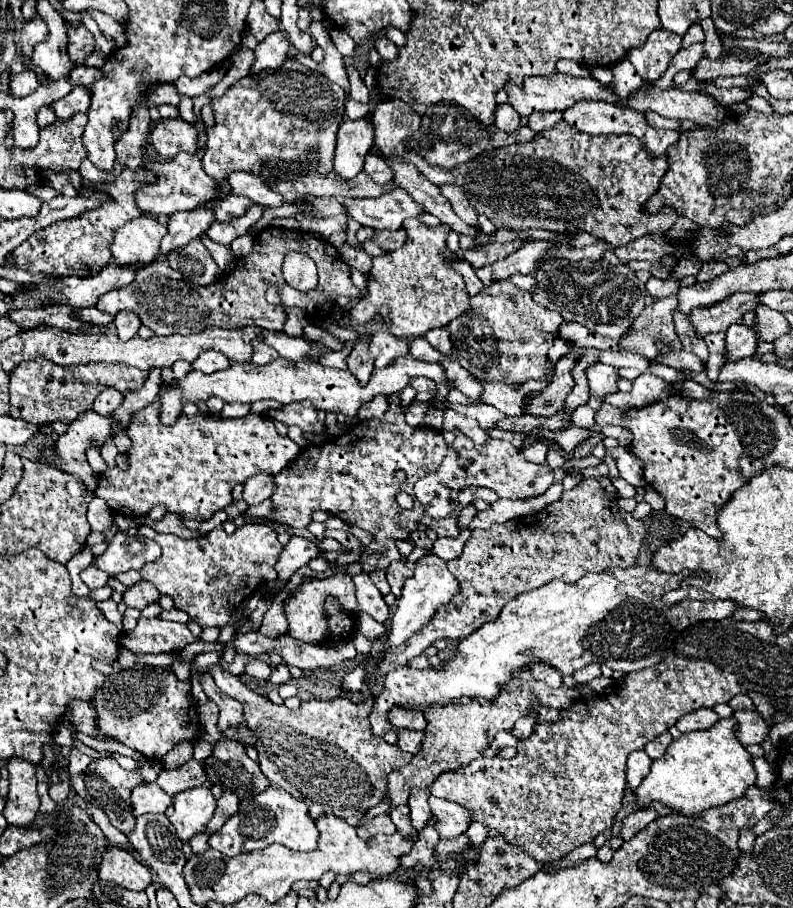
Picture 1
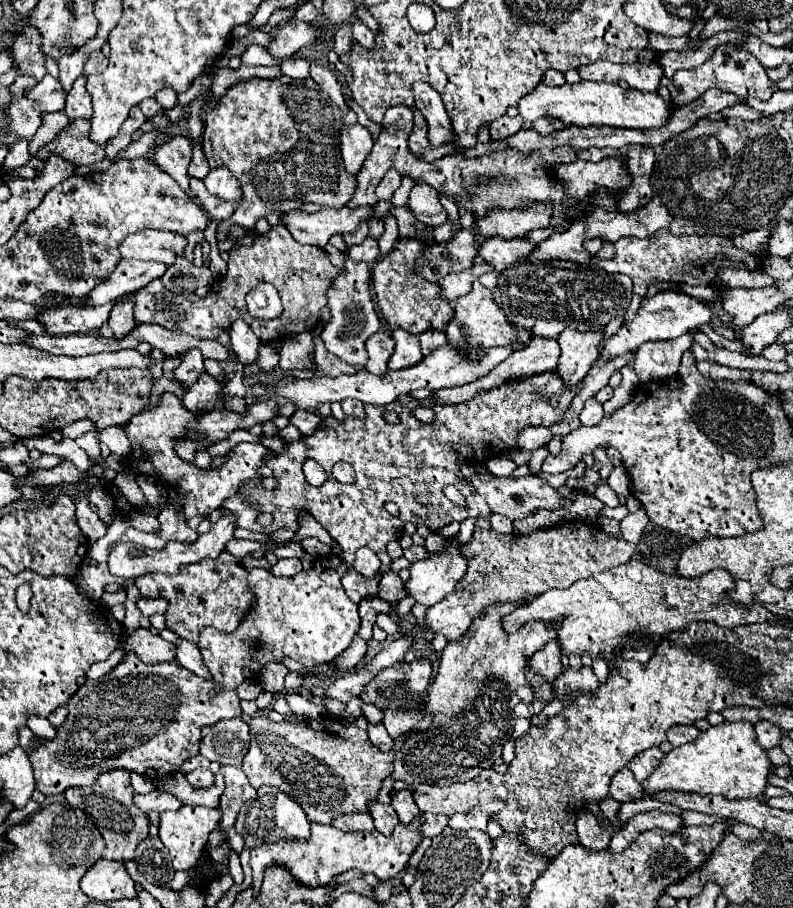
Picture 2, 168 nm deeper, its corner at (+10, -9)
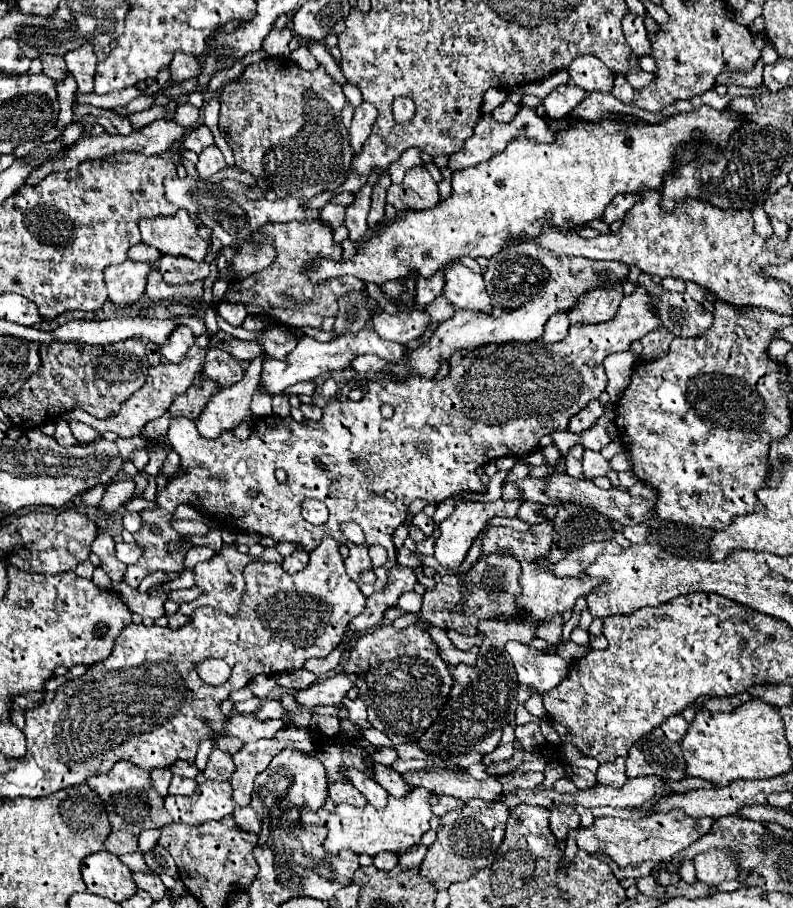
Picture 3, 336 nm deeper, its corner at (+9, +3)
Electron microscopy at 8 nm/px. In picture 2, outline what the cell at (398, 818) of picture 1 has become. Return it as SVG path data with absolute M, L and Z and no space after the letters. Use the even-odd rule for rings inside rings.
M370 804L370 814L374 818L374 826L380 834L390 836L394 832L394 826L398 824L398 816L396 810L392 808L392 804Z

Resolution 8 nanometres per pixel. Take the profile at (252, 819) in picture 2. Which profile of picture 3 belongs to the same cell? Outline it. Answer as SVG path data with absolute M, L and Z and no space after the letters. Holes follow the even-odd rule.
M285 748L281 750L269 764L267 770L263 770L255 780L255 794L251 796L251 806L259 812L259 818L275 816L279 812L285 812L287 808L299 806L299 808L311 808L317 810L325 804L327 798L327 772L323 764L301 750Z

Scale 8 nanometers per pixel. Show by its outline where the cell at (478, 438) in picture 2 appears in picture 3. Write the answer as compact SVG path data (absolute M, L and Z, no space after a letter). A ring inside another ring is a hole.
M635 288L631 296L623 296L615 318L607 322L599 322L599 324L573 324L567 338L561 342L555 342L555 344L547 344L543 340L505 342L505 344L479 346L473 352L457 350L449 358L449 374L443 380L411 376L403 382L399 380L371 382L369 390L359 402L351 402L351 400L329 402L323 408L321 422L311 422L311 420L295 422L291 416L281 418L277 414L271 414L271 416L257 418L255 426L251 422L251 436L247 440L239 440L237 436L233 436L233 432L227 432L211 442L203 442L191 418L175 416L171 418L167 438L173 450L179 452L179 456L183 458L181 462L183 474L173 478L157 494L155 510L141 512L143 524L133 534L133 538L139 544L139 548L143 548L143 554L137 560L137 564L127 568L127 582L131 582L133 586L139 586L139 582L151 572L163 570L163 572L181 574L185 570L183 562L185 562L187 550L191 548L191 542L187 542L179 532L171 528L171 520L179 504L189 504L195 510L199 510L203 516L209 516L209 510L211 510L213 514L229 518L237 532L255 532L259 536L269 536L275 542L293 542L297 550L303 550L303 552L315 550L325 536L333 536L341 544L349 546L349 558L345 560L347 574L359 584L365 596L371 596L375 590L381 590L387 584L387 572L397 564L397 548L393 546L391 536L397 530L397 526L405 522L411 500L425 498L427 502L441 502L459 490L473 490L478 493L486 491L477 476L477 468L503 456L523 458L539 448L539 438L543 434L549 434L561 428L567 430L569 420L577 412L581 412L591 400L599 398L601 392L605 390L607 386L607 376L603 370L605 356L629 350L633 340L643 338L647 332L659 326L661 326L659 318L655 318L651 306L647 306L647 290ZM383 404L393 406L395 414L391 418L381 416ZM277 468L287 472L287 482L279 484L277 478L273 478ZM253 490L257 492L255 496L249 494ZM385 490L395 492L397 500L387 502L383 496L375 496L375 494L383 494ZM305 498L317 498L325 502L325 506L329 508L327 524L315 526L315 524L305 522L305 518L301 516L301 502ZM343 520L353 520L363 528L365 532L363 546L349 542L341 534L339 524ZM151 524L161 526L163 532L153 534ZM171 542L179 544L177 550L169 550ZM371 544L381 544L387 548L389 560L385 566L375 568L371 564L371 558L367 554ZM365 570L373 570L377 574L377 580L373 584L361 582L361 574Z

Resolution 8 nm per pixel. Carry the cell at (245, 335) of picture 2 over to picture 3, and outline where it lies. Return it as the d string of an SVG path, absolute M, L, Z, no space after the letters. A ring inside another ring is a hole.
M219 302L217 304L217 314L227 320L233 326L241 326L241 322L247 316L247 310L243 304L231 304L231 302Z

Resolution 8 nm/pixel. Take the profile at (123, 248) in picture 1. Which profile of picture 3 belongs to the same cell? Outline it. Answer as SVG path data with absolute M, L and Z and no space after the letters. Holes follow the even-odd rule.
M185 210L173 216L145 218L139 222L143 244L155 246L161 254L187 256L191 260L203 260L211 240L197 236L197 224Z

